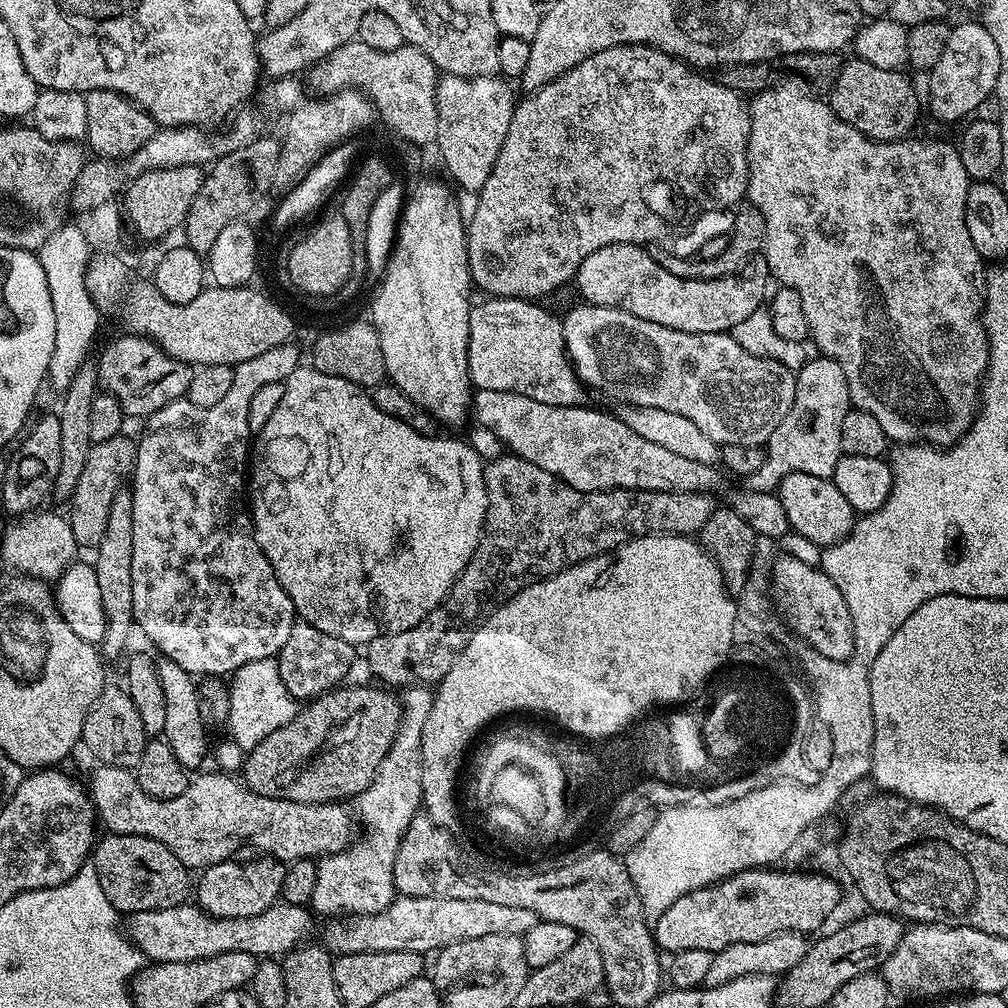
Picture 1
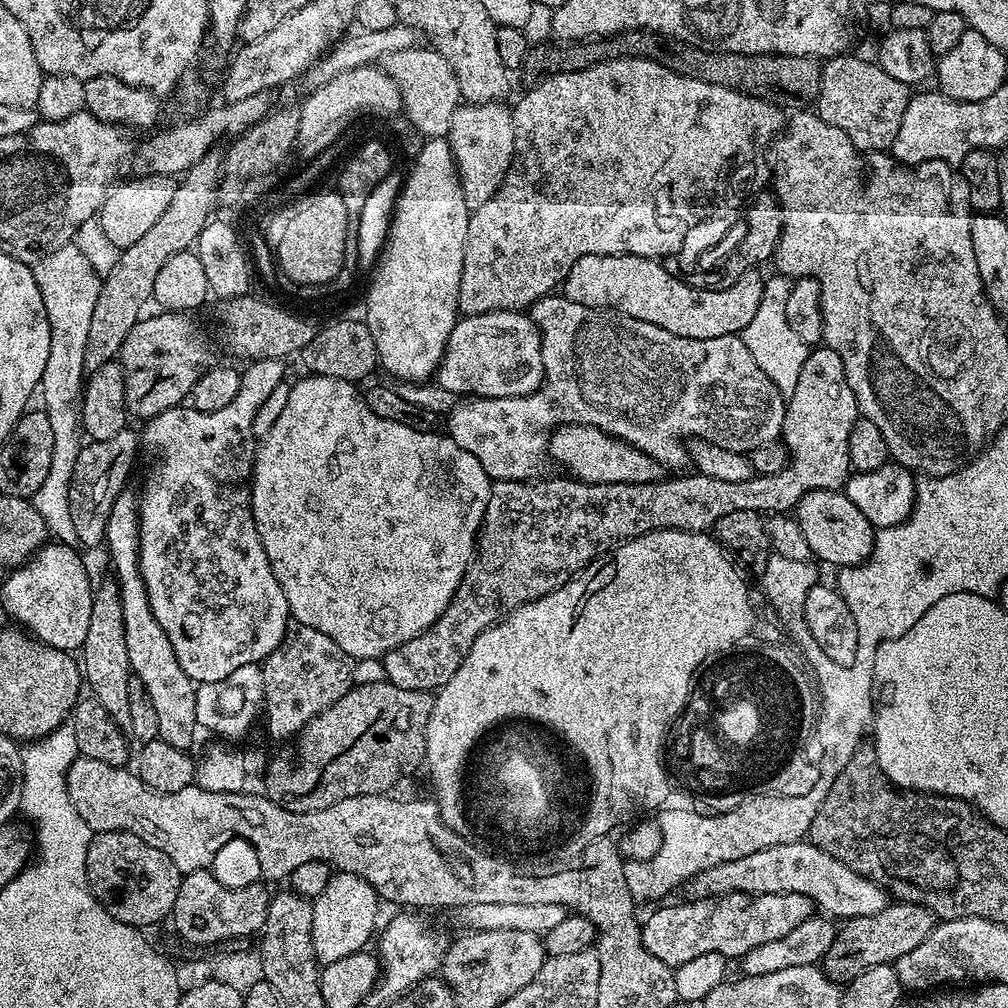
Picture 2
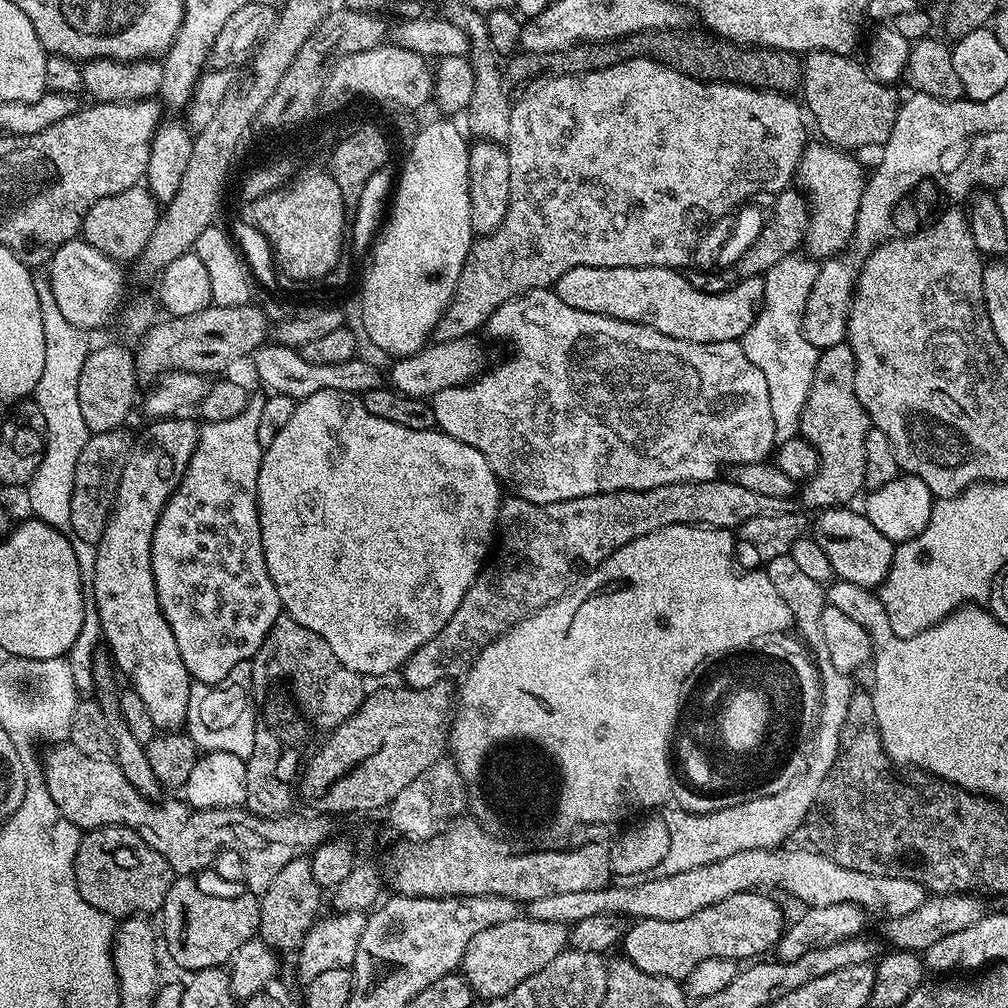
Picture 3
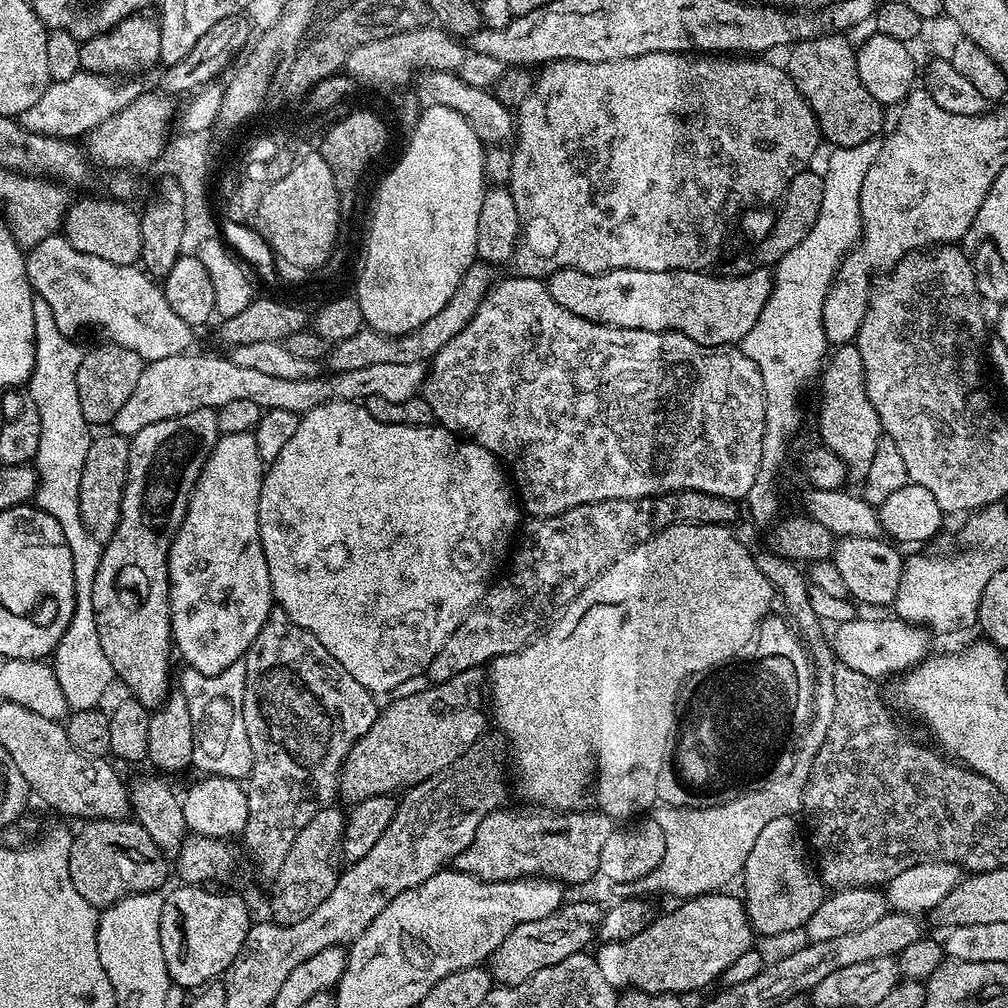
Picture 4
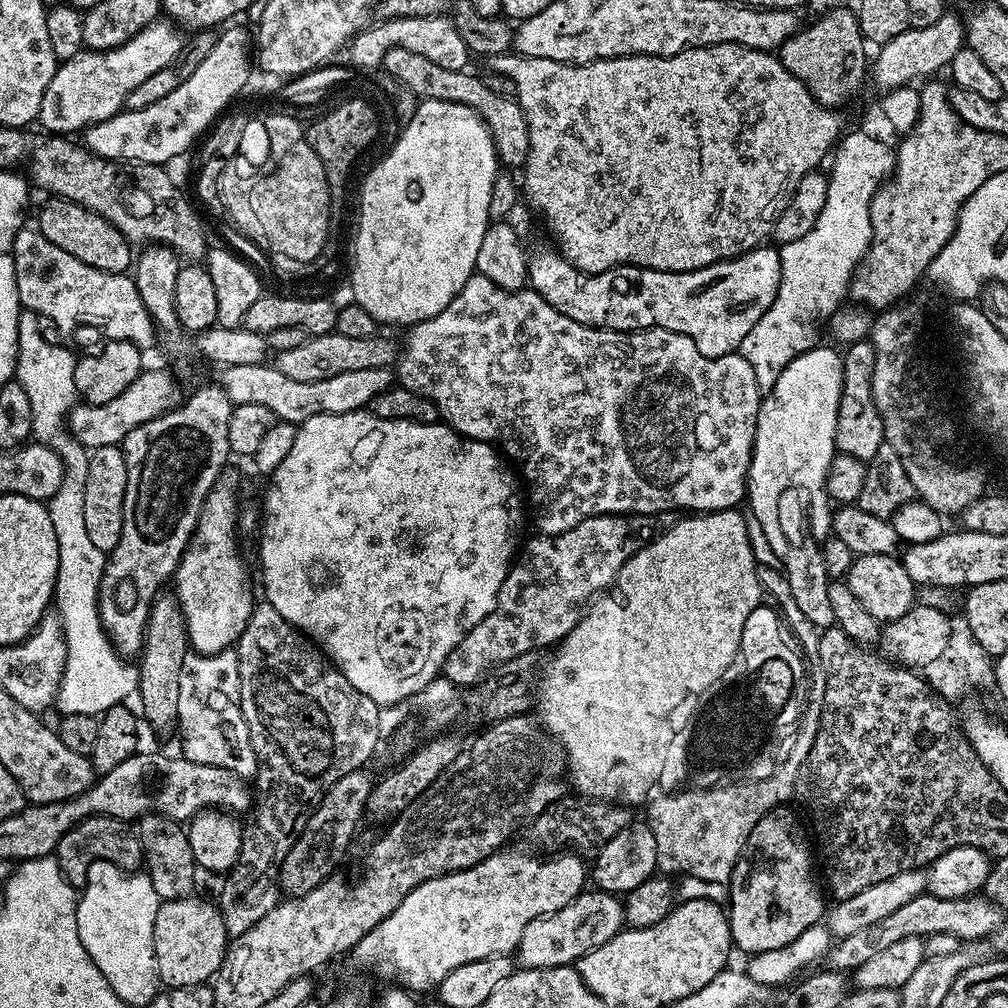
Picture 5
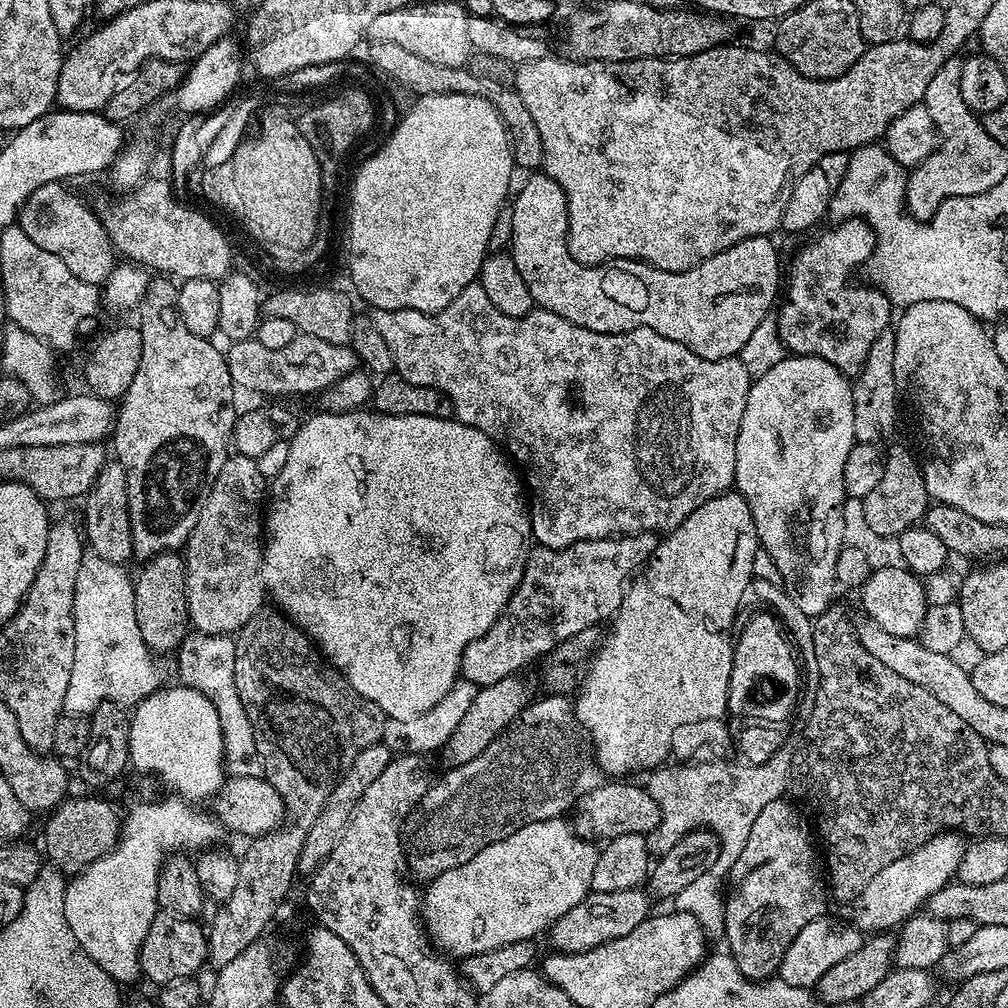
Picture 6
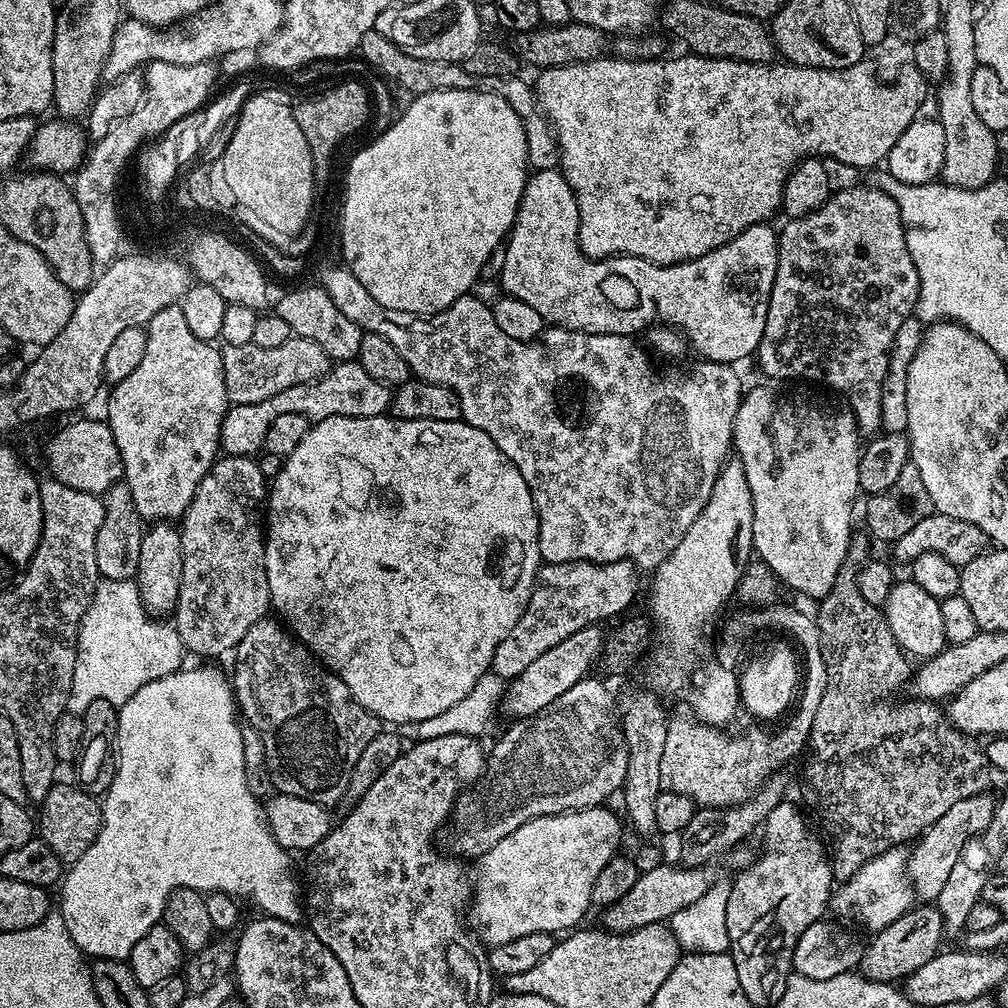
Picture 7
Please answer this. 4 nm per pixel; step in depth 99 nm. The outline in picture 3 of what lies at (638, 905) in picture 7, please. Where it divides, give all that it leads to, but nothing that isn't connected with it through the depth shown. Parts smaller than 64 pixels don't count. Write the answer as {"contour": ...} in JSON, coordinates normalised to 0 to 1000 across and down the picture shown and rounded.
{"contour":[[[513,908],[511,913],[503,913],[497,917],[486,919],[470,931],[462,938],[458,966],[477,993],[498,990],[498,986],[506,986],[514,974],[522,974],[526,966],[534,966],[538,958],[550,954],[556,944],[564,939],[564,918],[554,915],[534,915],[524,912],[523,908]]]}

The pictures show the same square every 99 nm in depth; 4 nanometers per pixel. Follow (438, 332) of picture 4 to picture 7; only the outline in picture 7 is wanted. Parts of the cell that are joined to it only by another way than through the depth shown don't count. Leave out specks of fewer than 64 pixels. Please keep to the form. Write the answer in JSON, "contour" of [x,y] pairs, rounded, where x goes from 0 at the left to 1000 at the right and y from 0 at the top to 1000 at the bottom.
{"contour":[[[291,333],[289,337],[280,339],[280,343],[272,343],[269,347],[260,347],[260,343],[248,340],[244,343],[225,343],[220,349],[224,391],[230,401],[260,399],[260,395],[269,395],[271,391],[276,391],[279,387],[288,387],[288,383],[296,383],[319,375],[324,371],[326,364],[327,358],[323,347],[319,347],[319,343],[315,343],[315,339],[308,339],[299,333]]]}

